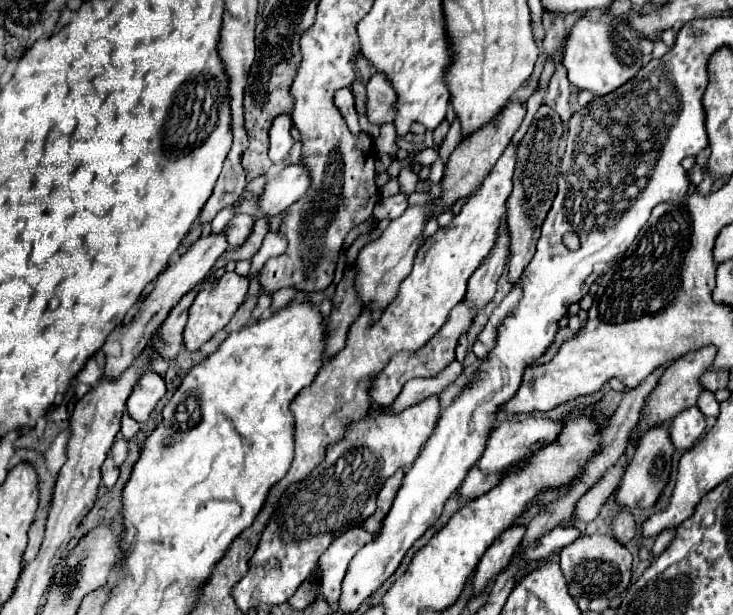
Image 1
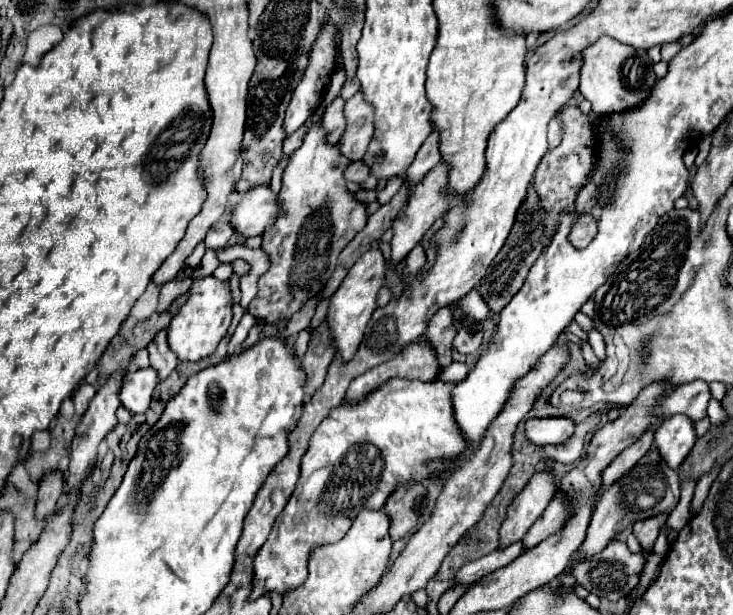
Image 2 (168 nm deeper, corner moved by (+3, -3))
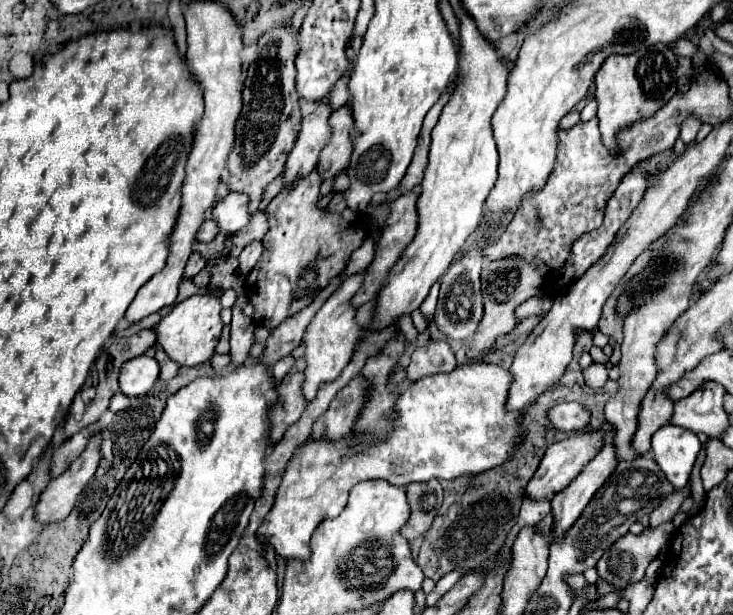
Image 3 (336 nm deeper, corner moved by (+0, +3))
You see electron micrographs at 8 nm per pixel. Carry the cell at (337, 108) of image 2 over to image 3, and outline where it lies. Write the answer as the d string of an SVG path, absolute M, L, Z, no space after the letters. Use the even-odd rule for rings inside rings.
M320 103L314 113L304 117L300 137L296 139L296 145L290 151L284 167L286 185L290 185L296 177L304 177L312 169L316 169L320 151L328 143L328 137L332 137L332 127L328 123L330 115L332 115L332 107L328 103Z

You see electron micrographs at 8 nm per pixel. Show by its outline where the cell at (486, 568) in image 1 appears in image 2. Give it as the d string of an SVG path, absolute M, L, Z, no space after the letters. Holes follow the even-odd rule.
M543 469L535 473L531 481L525 485L525 489L517 493L511 505L507 507L507 519L501 527L499 547L507 547L509 543L521 541L531 523L537 521L541 513L547 509L555 493L557 493L557 481L553 471Z

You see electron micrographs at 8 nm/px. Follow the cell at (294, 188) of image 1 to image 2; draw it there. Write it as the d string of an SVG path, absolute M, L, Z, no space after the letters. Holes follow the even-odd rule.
M255 187L253 191L247 191L243 199L233 207L231 213L231 225L235 233L247 237L261 235L265 227L275 219L279 207L277 197L273 195L271 187Z

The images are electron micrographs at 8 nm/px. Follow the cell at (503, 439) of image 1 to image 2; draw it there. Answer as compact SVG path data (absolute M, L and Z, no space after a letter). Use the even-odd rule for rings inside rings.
M533 417L527 421L527 439L535 445L563 443L573 435L575 423L567 417Z

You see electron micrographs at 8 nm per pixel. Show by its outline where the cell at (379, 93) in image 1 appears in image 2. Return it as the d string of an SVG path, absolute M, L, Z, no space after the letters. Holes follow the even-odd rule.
M355 93L345 103L345 117L347 129L343 131L337 145L341 149L341 155L355 161L365 155L365 147L373 137L373 107L369 107L365 99L361 99L361 93Z

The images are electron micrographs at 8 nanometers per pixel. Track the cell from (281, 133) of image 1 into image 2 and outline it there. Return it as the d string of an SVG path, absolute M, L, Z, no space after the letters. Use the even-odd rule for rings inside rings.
M331 21L321 23L321 31L319 31L319 35L317 35L317 39L315 39L315 43L313 43L313 47L309 51L309 65L307 65L307 69L303 73L303 79L299 81L299 85L293 91L293 99L291 99L289 111L285 115L285 131L287 131L287 135L297 131L313 115L313 111L323 101L323 97L325 97L325 93L329 89L329 81L331 81L331 73L335 69L335 57L337 57L337 41L335 41L335 37L337 37L337 27Z

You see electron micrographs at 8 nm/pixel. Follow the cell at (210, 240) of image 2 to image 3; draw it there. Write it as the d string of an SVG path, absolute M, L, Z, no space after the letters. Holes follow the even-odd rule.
M208 219L208 221L204 221L202 223L202 227L200 227L200 231L198 231L198 241L200 243L210 243L216 235L218 235L218 225L216 225L216 221L214 219Z

